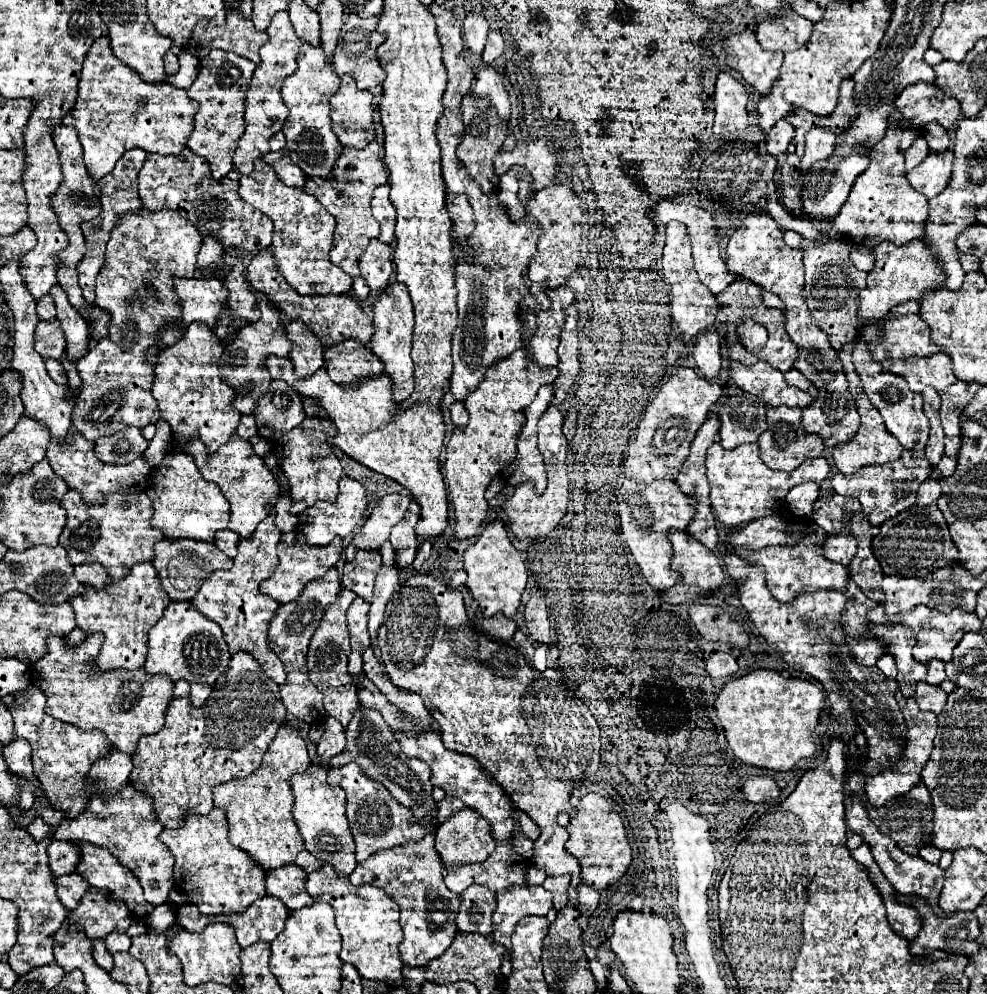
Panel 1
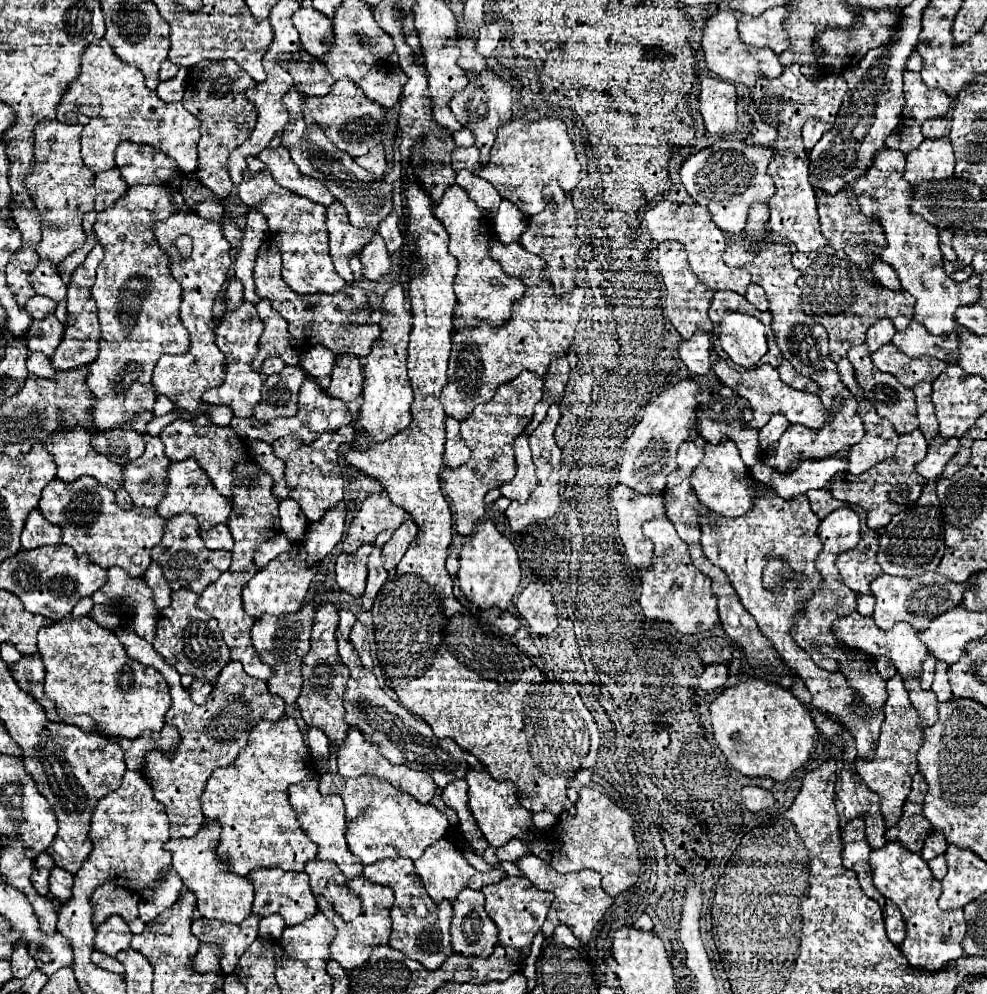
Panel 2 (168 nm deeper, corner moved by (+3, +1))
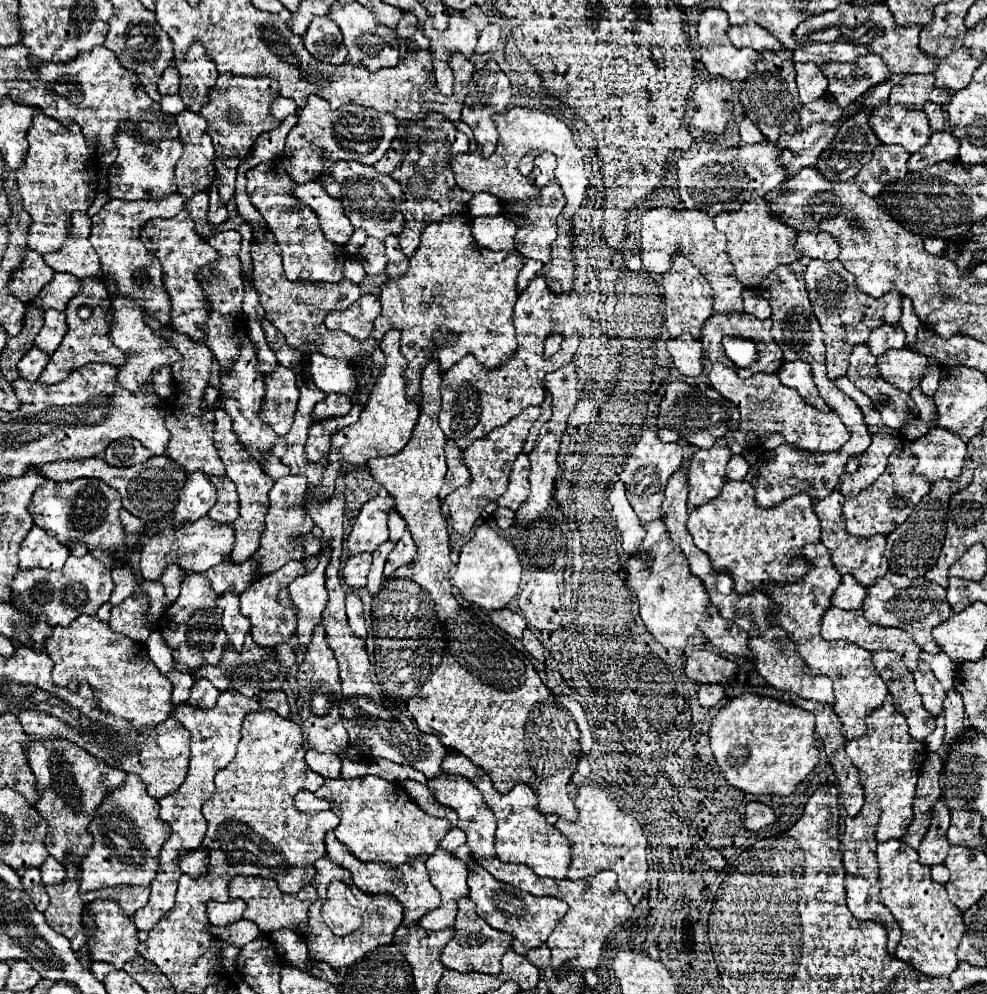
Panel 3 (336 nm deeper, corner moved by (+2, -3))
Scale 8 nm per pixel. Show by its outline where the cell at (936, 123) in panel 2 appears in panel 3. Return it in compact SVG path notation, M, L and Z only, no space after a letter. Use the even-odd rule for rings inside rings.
M925 103L923 111L927 113L929 117L929 125L933 131L943 131L945 129L945 115L943 115L943 109L935 103Z

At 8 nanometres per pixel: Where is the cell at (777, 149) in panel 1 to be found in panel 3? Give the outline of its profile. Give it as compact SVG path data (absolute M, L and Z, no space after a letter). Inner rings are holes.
M745 117L741 123L739 123L739 135L741 135L741 141L747 143L747 145L753 145L753 143L761 143L765 141L765 135Z

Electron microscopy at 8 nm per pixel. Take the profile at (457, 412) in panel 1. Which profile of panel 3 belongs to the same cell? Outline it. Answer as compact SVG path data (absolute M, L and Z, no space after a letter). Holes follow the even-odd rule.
M445 441L445 459L447 459L447 475L445 475L441 493L439 493L439 499L441 499L441 501L443 501L447 495L451 495L455 489L471 483L471 473L469 473L469 469L465 467L463 453L457 449L455 443Z

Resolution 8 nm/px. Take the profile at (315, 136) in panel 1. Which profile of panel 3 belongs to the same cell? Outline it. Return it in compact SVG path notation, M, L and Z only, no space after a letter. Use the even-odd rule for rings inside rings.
M353 161L335 163L333 169L335 169L335 173L321 175L317 181L329 191L329 195L333 195L335 199L341 201L345 215L349 217L353 227L363 227L367 231L367 235L381 239L381 241L385 241L389 235L397 237L403 231L405 219L399 209L401 187L391 175L383 175L369 165L361 165L361 163L353 163Z

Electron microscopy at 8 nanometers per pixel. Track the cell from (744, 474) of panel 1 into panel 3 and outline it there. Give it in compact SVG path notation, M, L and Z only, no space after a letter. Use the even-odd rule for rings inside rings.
M717 439L715 447L703 451L699 449L689 463L687 479L689 479L689 503L701 505L709 499L717 497L717 491L721 491L723 483L727 481L725 465L731 459L731 451L725 443L725 439Z

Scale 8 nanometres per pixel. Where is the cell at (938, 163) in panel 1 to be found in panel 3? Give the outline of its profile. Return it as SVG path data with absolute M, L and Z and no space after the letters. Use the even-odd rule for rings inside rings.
M935 131L929 137L929 143L921 151L911 155L907 167L909 171L921 171L933 163L957 159L957 151L959 151L959 143L949 131Z

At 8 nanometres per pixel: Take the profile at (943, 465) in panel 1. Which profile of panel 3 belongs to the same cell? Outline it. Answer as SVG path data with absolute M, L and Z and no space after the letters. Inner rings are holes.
M935 427L927 435L911 441L911 455L917 457L915 471L931 483L939 479L957 479L965 461L965 443L957 433Z

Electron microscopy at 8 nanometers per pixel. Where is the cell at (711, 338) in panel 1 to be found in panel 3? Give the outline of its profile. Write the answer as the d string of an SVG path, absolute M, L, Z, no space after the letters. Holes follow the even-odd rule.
M679 335L667 341L667 351L673 357L675 367L689 377L695 377L703 371L703 355L701 355L701 341L693 339L691 335Z

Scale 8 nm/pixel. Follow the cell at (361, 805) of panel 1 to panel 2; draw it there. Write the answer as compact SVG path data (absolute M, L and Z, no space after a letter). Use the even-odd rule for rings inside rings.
M324 773L320 779L320 793L338 793L346 807L346 841L350 851L364 863L376 863L386 857L418 859L426 847L442 839L450 827L446 817L428 805L418 803L408 793L398 791L388 781L374 775L360 775L346 779L342 775Z

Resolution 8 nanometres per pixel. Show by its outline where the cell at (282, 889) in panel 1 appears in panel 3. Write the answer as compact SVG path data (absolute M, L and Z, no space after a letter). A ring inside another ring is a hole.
M235 875L229 883L229 897L231 899L243 899L247 903L247 909L243 913L243 919L253 921L259 931L263 933L273 933L283 927L291 927L293 931L301 933L305 929L305 919L311 903L317 901L317 891L313 885L303 887L297 895L287 895L277 887L277 881L273 879L263 879L263 877L243 877Z

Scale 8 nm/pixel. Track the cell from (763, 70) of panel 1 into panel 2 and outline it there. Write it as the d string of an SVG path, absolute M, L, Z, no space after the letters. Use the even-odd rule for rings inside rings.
M720 11L714 17L708 19L704 27L704 37L702 37L702 49L706 57L706 65L712 73L716 73L720 79L732 81L732 83L742 83L746 87L754 87L758 79L776 79L782 73L782 65L778 61L778 55L764 47L752 47L740 41L740 35L736 31L736 17L732 11Z

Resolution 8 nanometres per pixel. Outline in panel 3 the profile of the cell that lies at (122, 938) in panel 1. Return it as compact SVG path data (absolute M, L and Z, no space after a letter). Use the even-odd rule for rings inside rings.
M95 899L87 905L87 913L93 917L95 923L95 933L87 937L89 943L89 955L93 961L103 961L111 963L117 969L123 969L123 965L135 957L139 957L139 939L137 939L137 929L133 927L131 917L123 913L123 909L115 903L115 899Z

